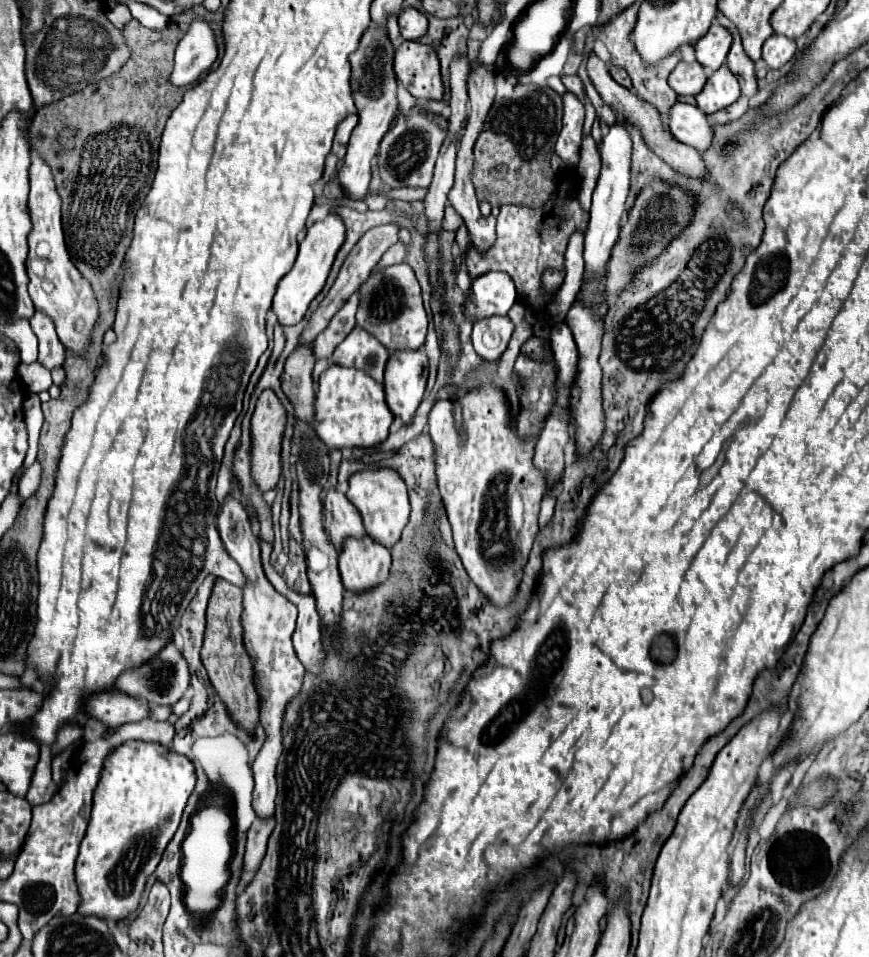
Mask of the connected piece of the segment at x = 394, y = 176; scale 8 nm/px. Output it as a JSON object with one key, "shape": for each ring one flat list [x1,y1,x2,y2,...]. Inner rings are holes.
{"shape":[[417,106,409,112,401,112,397,124,385,134,379,146,379,168,381,178,389,188,403,188,403,186,421,186,427,188,433,178,435,160,443,138,447,134,447,120,437,114,423,114]]}

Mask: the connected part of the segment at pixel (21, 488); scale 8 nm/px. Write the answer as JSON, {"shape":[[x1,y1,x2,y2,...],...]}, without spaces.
{"shape":[[37,462,23,474,23,478,21,478,21,482,18,484,18,497,21,502,37,490,37,486,39,486,39,474,41,474,41,468,39,468]]}

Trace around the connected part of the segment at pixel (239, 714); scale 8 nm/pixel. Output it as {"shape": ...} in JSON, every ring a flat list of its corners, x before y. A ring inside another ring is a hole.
{"shape":[[217,580,207,604,207,626,201,648,201,660,213,688,225,702,233,720,247,732,253,732,253,728,259,722,259,706,257,706,257,692,253,686,251,658,243,648,241,612,243,612,243,590,231,586,225,580]]}

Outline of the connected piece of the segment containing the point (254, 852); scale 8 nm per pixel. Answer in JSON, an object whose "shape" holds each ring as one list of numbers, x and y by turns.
{"shape":[[255,818,255,822,251,824,247,832,247,846,245,846,245,856,243,856,243,874,255,874,257,868,261,866,261,860,267,848,267,838,273,826,275,826,273,818,271,822,259,822,259,818]]}

